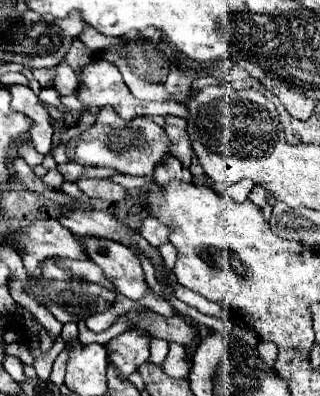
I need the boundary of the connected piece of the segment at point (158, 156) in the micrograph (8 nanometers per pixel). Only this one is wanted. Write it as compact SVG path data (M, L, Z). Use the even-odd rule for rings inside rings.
M106 105L100 109L96 123L84 131L80 137L72 139L68 143L66 155L72 161L84 163L84 165L98 165L98 167L112 167L126 175L154 175L156 165L164 163L164 159L170 155L170 141L162 127L158 127L148 117L136 117L136 119L122 119L112 105Z

